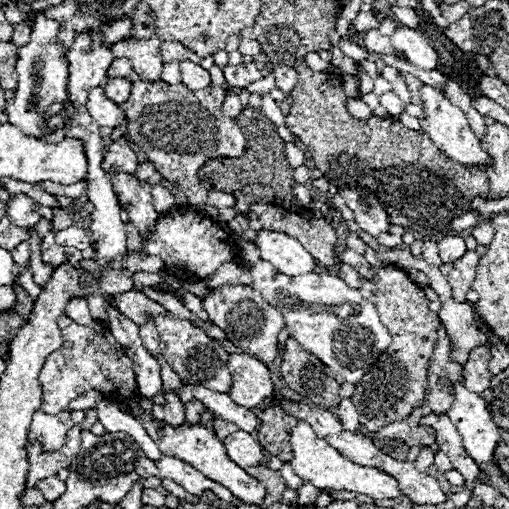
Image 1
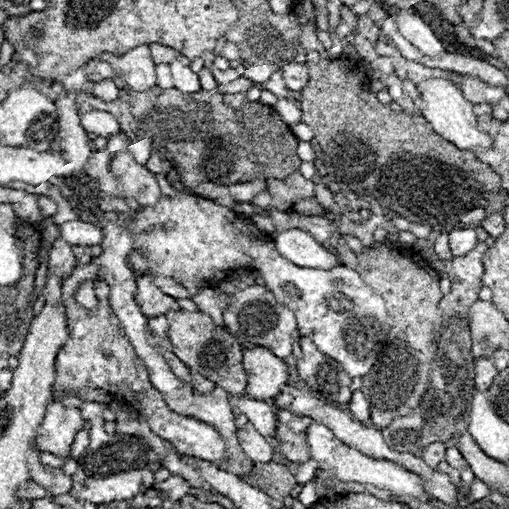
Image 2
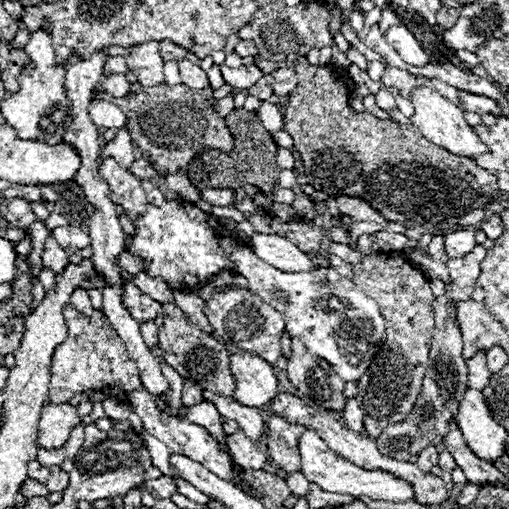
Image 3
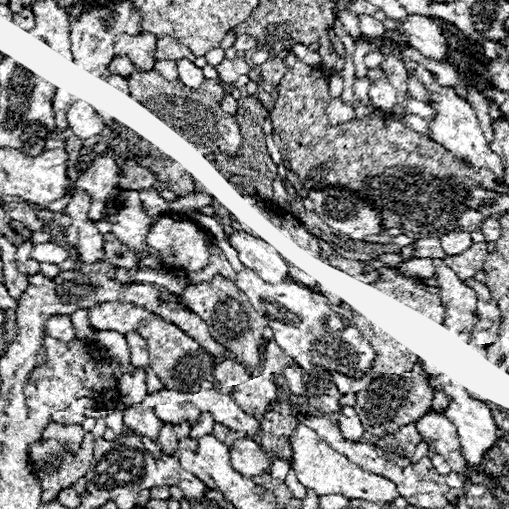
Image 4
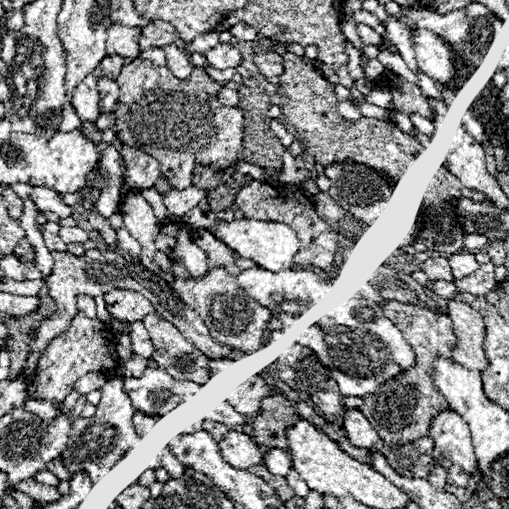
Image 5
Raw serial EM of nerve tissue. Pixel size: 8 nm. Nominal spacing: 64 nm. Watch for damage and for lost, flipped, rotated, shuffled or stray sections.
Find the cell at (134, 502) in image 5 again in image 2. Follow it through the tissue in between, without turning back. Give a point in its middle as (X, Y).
(174, 487)

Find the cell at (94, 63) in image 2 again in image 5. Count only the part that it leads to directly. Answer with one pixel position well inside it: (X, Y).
(111, 65)

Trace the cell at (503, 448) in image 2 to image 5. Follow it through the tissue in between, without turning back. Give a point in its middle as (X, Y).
(493, 431)

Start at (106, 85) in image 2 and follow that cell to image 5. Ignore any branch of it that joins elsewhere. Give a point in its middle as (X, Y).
(109, 91)

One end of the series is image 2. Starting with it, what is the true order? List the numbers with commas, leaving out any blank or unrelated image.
2, 3, 1, 4, 5

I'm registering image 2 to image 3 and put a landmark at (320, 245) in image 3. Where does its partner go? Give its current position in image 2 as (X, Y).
(338, 240)

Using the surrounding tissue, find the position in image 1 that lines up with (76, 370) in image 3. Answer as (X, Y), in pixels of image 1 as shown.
(69, 377)

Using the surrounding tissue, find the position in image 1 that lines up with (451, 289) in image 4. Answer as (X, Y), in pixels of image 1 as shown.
(445, 306)

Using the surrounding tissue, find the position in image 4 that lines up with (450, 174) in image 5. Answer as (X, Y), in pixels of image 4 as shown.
(445, 151)

